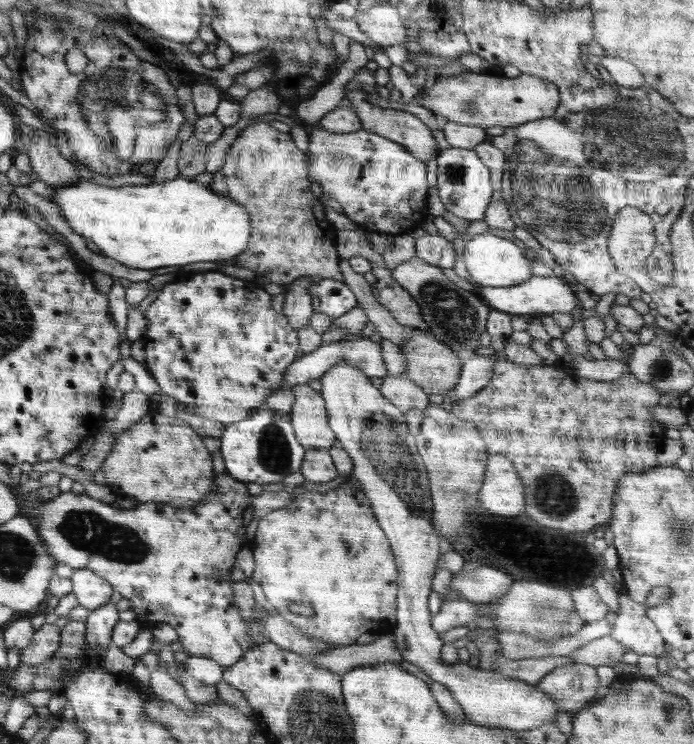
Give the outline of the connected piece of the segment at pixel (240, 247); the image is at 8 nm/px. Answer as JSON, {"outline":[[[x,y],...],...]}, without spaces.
{"outline":[[[180,176],[163,183],[153,182],[148,185],[130,185],[123,187],[104,186],[80,178],[76,184],[54,188],[53,199],[51,201],[60,209],[61,215],[66,219],[66,222],[70,225],[70,228],[73,228],[76,234],[80,234],[85,240],[94,242],[101,251],[100,254],[108,256],[108,258],[114,258],[114,260],[117,260],[120,264],[124,264],[124,266],[130,269],[135,268],[152,271],[153,269],[160,269],[161,267],[184,267],[184,265],[190,264],[191,262],[225,261],[244,252],[247,247],[247,242],[250,240],[251,226],[249,214],[243,207],[243,204],[234,202],[229,196],[222,196],[214,192],[208,186],[201,186],[196,183],[195,179],[182,178]]]}

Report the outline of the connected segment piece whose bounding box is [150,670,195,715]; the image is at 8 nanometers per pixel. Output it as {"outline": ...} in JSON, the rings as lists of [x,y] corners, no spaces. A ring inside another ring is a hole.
{"outline":[[[152,670],[150,675],[150,690],[162,699],[178,705],[185,713],[195,713],[195,703],[185,693],[184,687],[172,678],[170,673]]]}

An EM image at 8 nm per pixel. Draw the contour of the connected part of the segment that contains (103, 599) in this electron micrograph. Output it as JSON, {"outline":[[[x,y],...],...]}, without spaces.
{"outline":[[[89,568],[75,569],[69,579],[73,584],[71,593],[76,596],[78,604],[89,612],[110,602],[111,584]]]}

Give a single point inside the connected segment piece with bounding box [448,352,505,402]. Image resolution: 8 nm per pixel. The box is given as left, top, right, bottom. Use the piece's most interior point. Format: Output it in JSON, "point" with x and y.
{"point":[475,374]}

